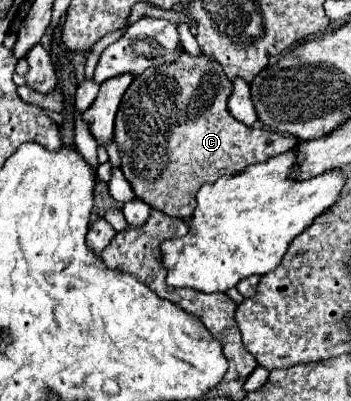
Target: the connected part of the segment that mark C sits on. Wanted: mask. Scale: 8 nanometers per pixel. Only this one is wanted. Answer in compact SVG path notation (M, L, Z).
M184 53L174 65L146 69L130 83L120 101L120 111L116 113L114 141L122 155L122 173L130 181L140 201L148 203L152 209L164 211L170 217L190 219L196 207L196 193L204 183L214 183L222 175L236 175L248 165L266 161L268 157L284 153L298 143L296 137L286 137L274 131L254 129L238 123L228 111L230 95L232 85L228 85L220 65L206 55L194 57Z

